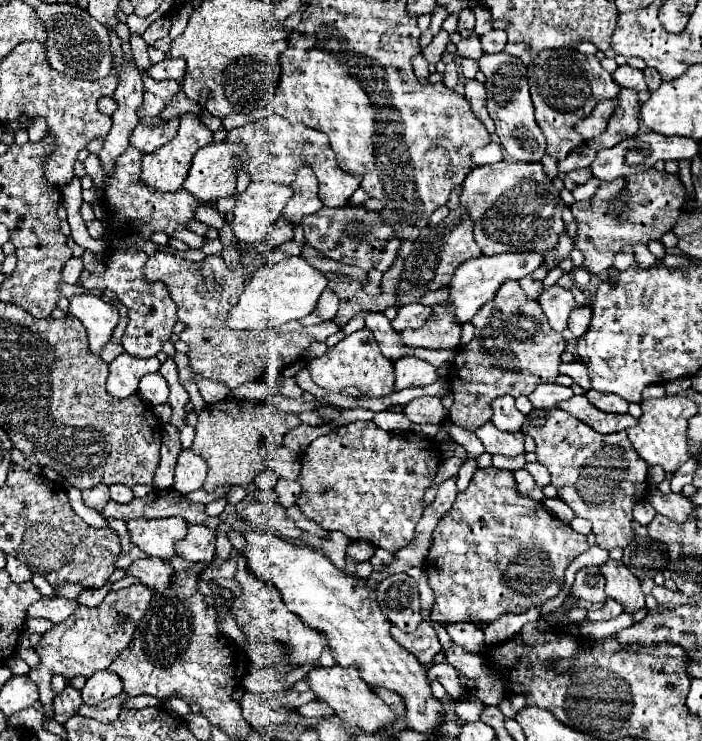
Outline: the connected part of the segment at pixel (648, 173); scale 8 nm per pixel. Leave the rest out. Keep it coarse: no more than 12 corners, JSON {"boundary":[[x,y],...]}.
{"boundary":[[652,167],[572,195],[574,245],[602,273],[680,217],[678,175]]}

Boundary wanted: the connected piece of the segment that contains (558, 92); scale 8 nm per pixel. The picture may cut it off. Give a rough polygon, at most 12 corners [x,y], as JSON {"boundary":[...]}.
{"boundary":[[540,51],[528,65],[546,153],[584,143],[574,131],[620,87],[596,55]]}

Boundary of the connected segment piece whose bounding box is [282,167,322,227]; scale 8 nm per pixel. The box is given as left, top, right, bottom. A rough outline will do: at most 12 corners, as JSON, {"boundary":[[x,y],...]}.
{"boundary":[[302,167],[290,187],[294,195],[282,219],[292,227],[320,211],[318,183]]}

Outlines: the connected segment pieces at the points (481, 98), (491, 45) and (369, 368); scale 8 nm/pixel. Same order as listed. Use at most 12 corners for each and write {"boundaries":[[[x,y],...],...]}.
{"boundaries":[[[466,81],[464,97],[470,109],[480,119],[490,135],[494,123],[486,111],[484,85]],[[490,31],[480,37],[484,53],[504,51],[506,31]],[[372,333],[346,335],[306,363],[328,391],[390,395],[395,375]]]}

